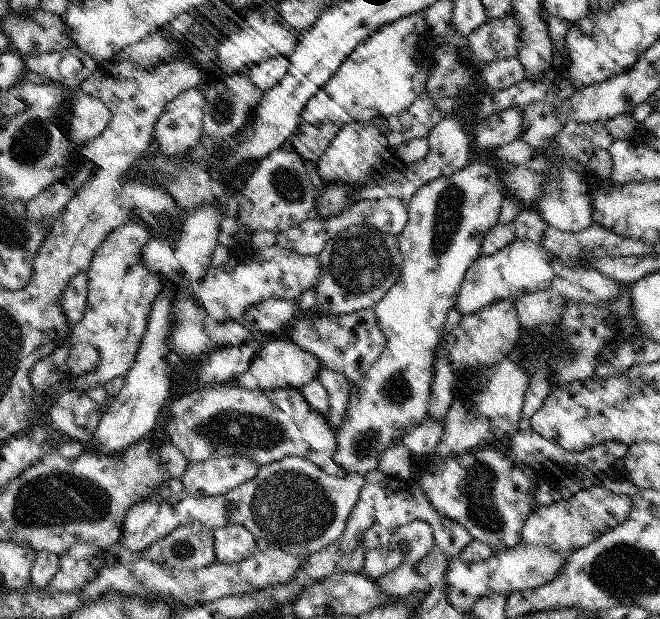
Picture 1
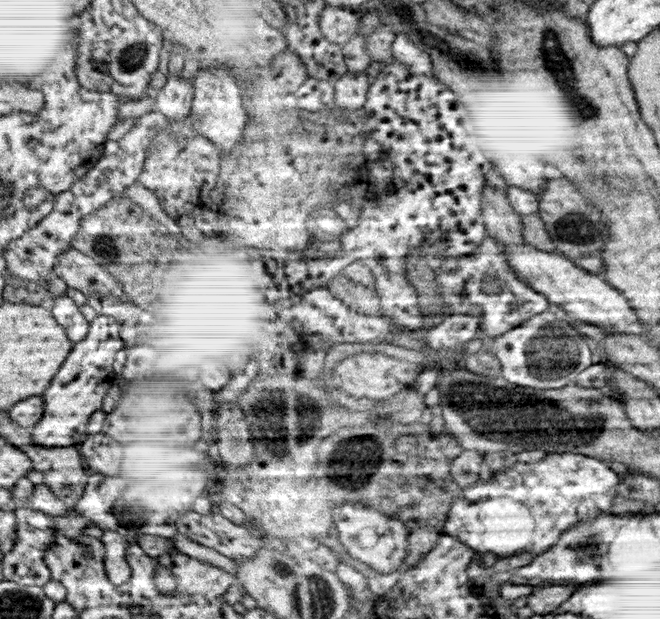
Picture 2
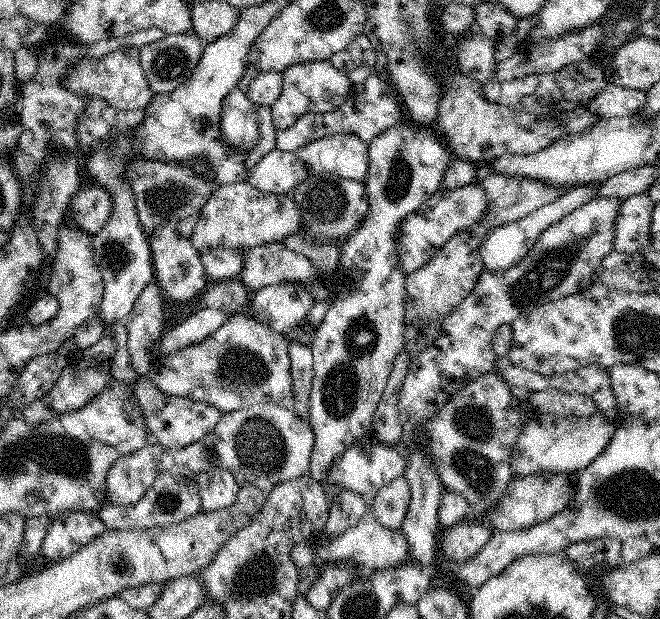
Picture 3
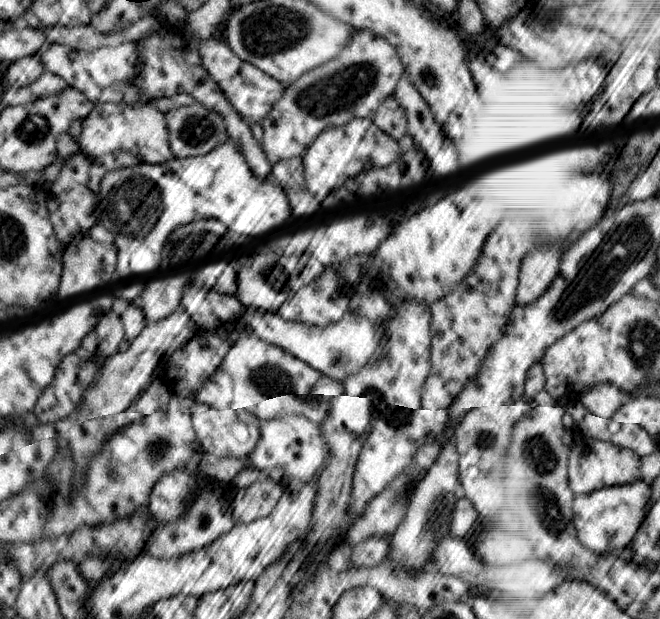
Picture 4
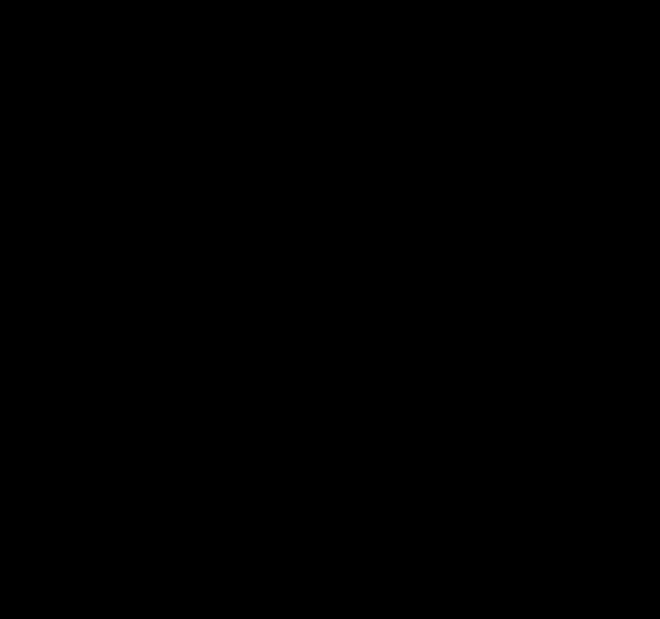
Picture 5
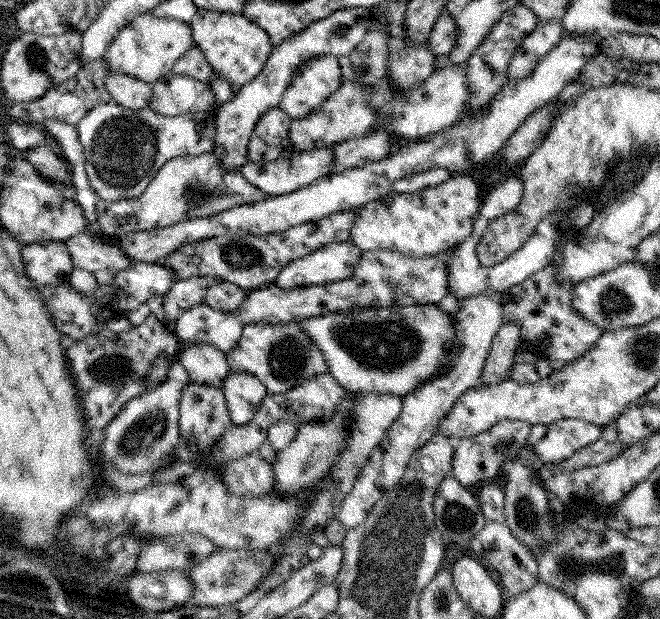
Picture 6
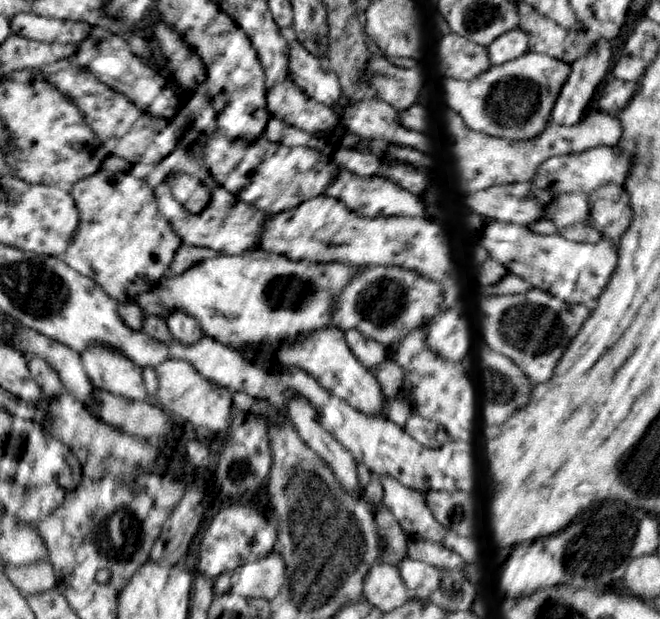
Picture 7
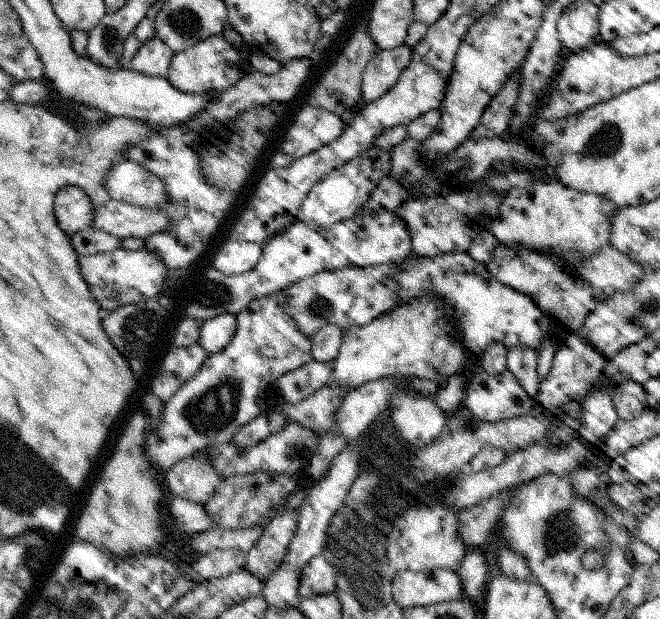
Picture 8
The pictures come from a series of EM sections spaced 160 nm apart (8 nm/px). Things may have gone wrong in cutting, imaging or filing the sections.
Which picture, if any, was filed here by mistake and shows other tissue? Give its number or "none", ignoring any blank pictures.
2

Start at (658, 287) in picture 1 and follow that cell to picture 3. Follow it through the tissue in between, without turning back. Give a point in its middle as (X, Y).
(633, 233)

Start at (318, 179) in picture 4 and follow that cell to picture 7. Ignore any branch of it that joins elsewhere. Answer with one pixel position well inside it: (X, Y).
(400, 29)

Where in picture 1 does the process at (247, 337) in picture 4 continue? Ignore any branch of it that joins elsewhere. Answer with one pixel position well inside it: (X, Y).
(225, 420)

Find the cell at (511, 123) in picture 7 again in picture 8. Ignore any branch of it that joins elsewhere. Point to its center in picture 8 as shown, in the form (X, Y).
(126, 92)

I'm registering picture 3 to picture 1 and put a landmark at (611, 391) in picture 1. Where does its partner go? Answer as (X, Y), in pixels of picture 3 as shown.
(578, 314)

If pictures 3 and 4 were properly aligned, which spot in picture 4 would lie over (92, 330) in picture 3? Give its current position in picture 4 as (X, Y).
(103, 331)

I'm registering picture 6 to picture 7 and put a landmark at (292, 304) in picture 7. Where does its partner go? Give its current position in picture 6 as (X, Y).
(398, 355)

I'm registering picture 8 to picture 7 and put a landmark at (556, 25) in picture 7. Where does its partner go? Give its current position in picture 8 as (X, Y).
(107, 34)

